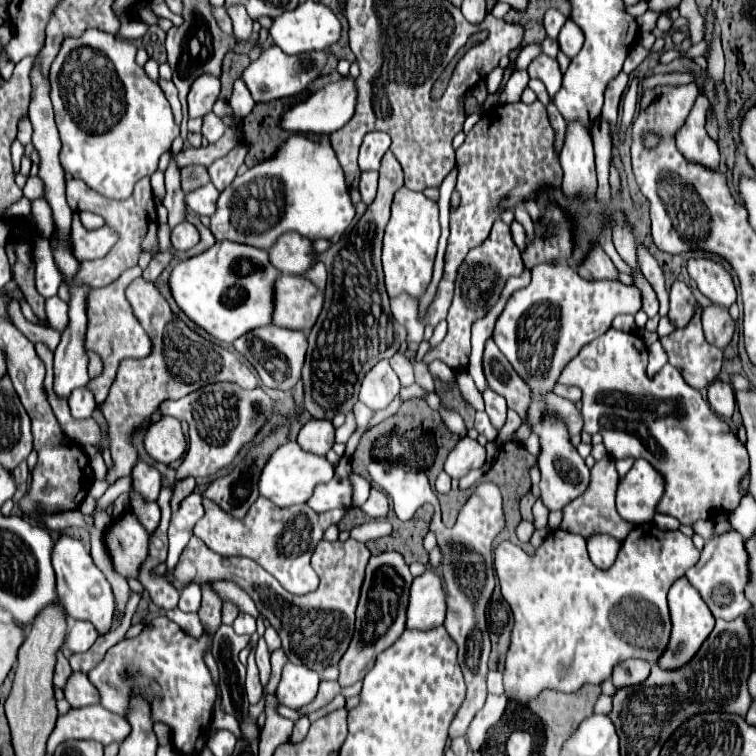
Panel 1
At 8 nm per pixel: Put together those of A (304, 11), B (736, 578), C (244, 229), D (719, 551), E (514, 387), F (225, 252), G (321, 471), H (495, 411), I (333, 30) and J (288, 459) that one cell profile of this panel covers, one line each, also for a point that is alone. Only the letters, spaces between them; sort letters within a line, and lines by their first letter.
A I
B D
C
E
F
G J
H

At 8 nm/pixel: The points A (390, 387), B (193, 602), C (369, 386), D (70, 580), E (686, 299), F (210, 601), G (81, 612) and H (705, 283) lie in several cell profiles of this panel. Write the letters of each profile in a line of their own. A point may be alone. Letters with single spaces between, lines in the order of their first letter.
A C
B
D G
E
F
H

